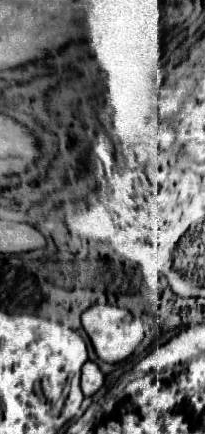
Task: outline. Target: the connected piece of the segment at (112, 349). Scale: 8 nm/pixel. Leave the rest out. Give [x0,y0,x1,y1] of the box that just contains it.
[81,305,143,363]

